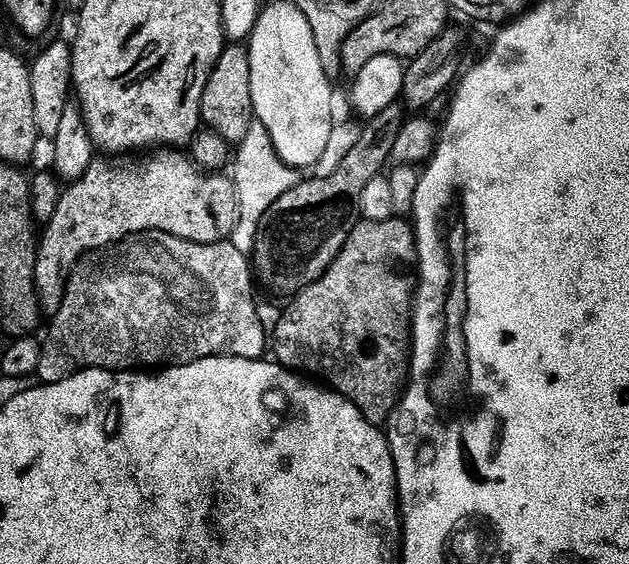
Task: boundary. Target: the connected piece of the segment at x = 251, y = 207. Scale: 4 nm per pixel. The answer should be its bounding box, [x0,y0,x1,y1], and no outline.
[231,120,303,255]

